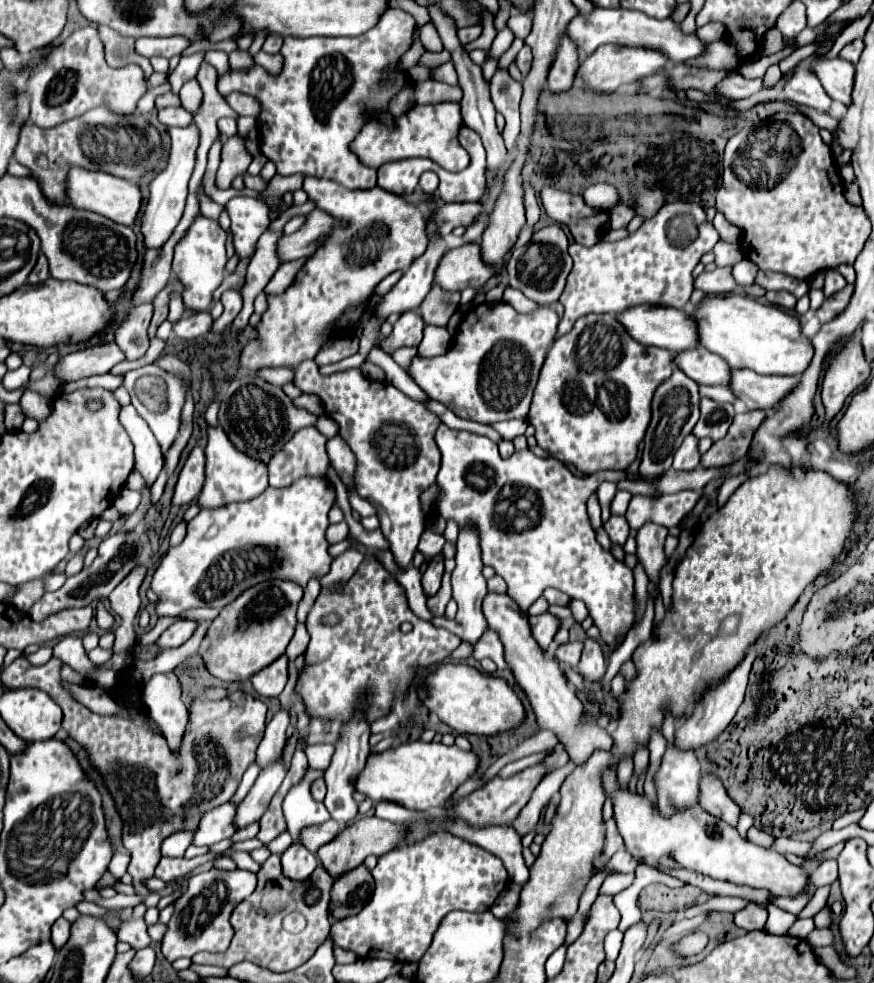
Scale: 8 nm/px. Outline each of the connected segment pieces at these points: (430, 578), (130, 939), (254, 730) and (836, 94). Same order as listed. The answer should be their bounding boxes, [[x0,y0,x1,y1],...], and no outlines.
[[423,553,443,595],[117,905,151,949],[1,657,267,899],[813,57,855,105]]

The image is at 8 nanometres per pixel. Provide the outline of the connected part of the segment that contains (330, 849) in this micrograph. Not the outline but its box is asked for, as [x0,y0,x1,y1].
[317,817,405,877]

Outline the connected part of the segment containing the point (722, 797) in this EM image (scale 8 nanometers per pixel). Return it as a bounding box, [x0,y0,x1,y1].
[699,775,741,827]

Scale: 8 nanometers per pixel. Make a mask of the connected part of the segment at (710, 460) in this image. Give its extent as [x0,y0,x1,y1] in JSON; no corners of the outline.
[701,411,765,467]

